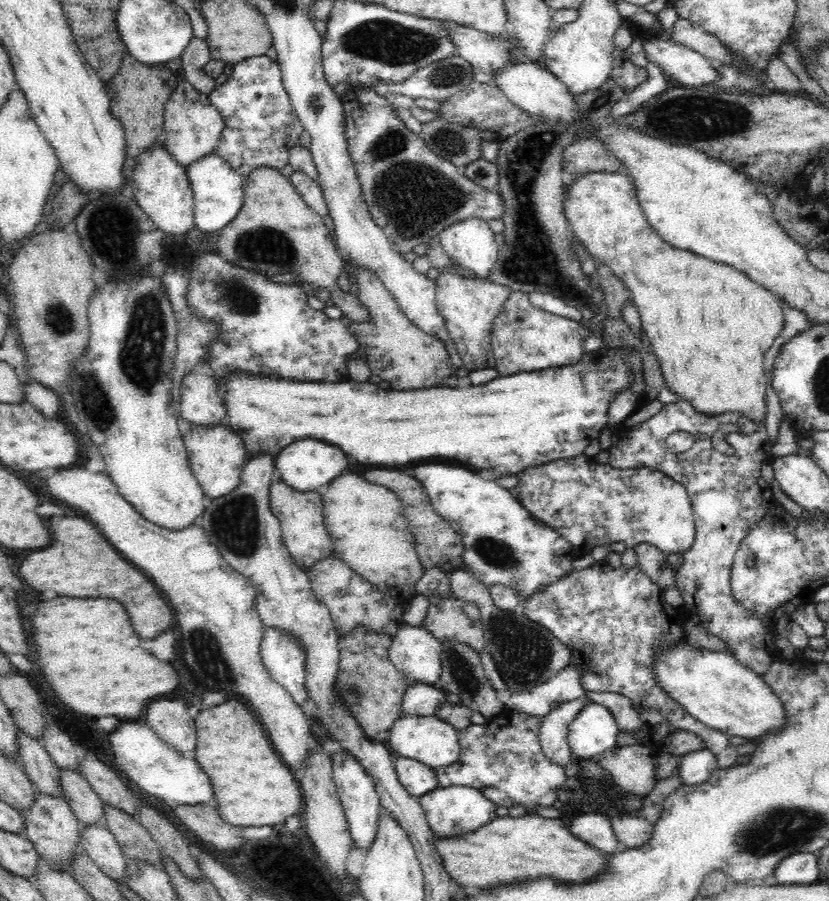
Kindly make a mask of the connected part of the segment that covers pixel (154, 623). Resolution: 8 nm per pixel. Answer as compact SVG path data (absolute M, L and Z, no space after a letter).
M50 518L52 544L32 552L20 566L20 578L34 590L54 590L70 598L116 598L128 612L132 628L144 640L176 625L175 614L162 592L145 573L120 558L96 526L84 518Z

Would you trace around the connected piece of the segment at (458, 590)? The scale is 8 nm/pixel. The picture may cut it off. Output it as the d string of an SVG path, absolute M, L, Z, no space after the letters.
M468 569L452 570L449 573L450 588L457 599L473 602L482 610L481 625L486 639L486 651L491 654L496 668L508 685L510 692L530 691L532 687L547 682L572 659L571 650L556 638L545 626L532 622L524 615L498 608L492 600L489 586L476 580Z

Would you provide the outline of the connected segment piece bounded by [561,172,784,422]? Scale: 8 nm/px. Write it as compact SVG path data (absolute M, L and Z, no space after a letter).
M588 173L582 176L576 176L568 179L569 185L563 191L562 204L564 206L564 217L568 221L570 233L578 239L578 243L582 245L590 254L600 259L602 264L608 266L630 289L631 300L635 302L640 314L642 328L648 342L654 348L653 352L658 357L658 362L666 382L666 386L678 396L677 400L685 400L692 405L700 414L724 414L738 413L754 422L765 422L766 416L766 395L769 387L766 382L764 364L764 354L773 346L776 338L781 334L784 327L784 314L782 313L782 305L780 298L774 293L765 289L756 281L752 281L746 274L718 262L707 260L703 256L698 256L687 250L676 248L662 241L660 235L649 226L648 221L644 217L644 211L640 207L640 203L636 199L636 191L631 178L625 173Z

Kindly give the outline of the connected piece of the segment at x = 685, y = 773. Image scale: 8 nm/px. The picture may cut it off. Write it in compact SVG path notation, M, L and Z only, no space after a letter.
M706 748L682 756L682 762L676 773L680 775L682 784L692 786L706 782L718 768L716 756Z

